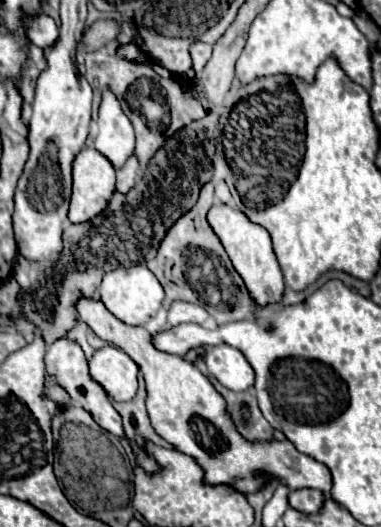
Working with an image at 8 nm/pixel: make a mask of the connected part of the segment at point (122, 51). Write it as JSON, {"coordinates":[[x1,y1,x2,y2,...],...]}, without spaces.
{"coordinates":[[123,44,117,52,119,56,127,58,127,60,137,60,137,62,145,62,145,52,141,48,137,48,135,44]]}

